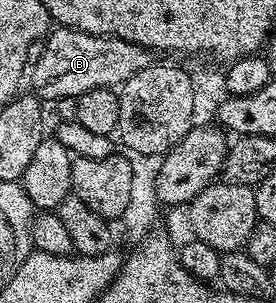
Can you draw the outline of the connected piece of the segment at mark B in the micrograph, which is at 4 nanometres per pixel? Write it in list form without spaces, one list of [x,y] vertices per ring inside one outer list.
[[[64,26],[53,28],[45,40],[46,50],[40,60],[33,64],[30,81],[32,77],[33,90],[41,100],[48,103],[54,103],[60,98],[78,98],[90,90],[119,88],[156,59],[151,50],[128,40],[90,35],[89,32]]]

